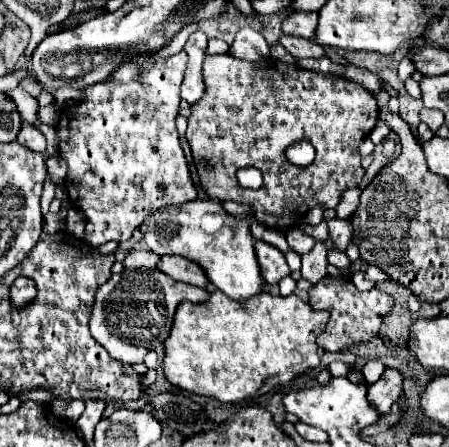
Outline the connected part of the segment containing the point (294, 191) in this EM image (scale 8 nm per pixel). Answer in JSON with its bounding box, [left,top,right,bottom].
[186,54,378,230]

